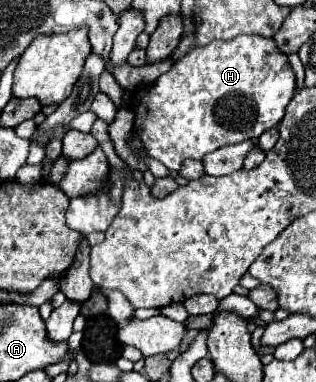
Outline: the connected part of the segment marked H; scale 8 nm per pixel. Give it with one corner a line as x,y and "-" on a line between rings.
238,35
230,41
212,41
204,47
192,49
186,57
172,65
168,73
134,95
134,135
144,143
150,157
162,161
168,169
178,171
184,159
202,159
202,155
216,151
222,145
240,143
246,139
258,139
264,131
276,127
294,95
294,71
288,57
280,53
272,39
260,35

